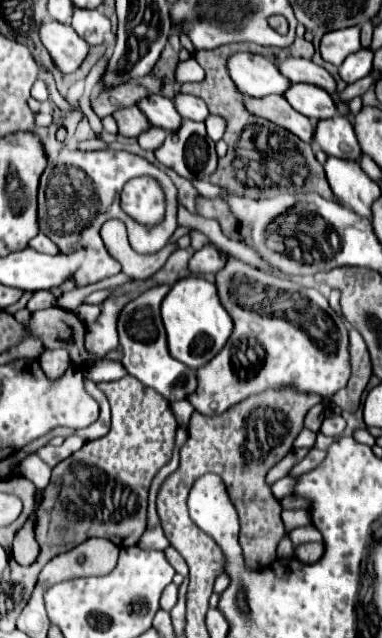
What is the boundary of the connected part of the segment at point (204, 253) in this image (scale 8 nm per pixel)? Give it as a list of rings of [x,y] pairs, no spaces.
[[[209,242],[193,254],[189,268],[193,272],[201,272],[201,274],[207,274],[207,272],[217,274],[221,268],[225,268],[225,262],[227,262],[225,258],[227,258],[225,252],[219,246],[215,246],[213,242]]]

